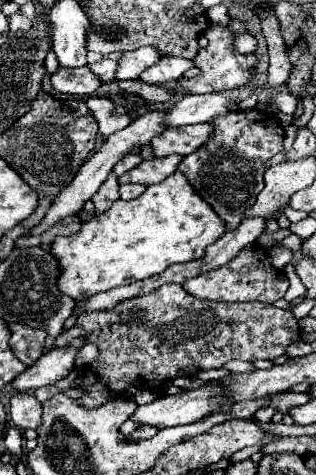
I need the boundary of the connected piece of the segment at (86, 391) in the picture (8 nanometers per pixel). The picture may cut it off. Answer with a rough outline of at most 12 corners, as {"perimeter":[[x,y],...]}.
{"perimeter":[[180,284],[80,314],[54,346],[96,344],[80,406],[146,380],[274,360],[290,310]]}

